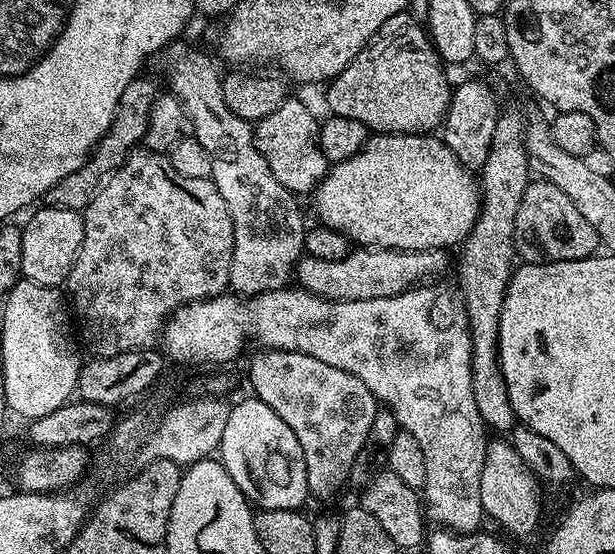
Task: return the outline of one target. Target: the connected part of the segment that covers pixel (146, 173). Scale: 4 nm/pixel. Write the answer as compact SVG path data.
M144 146L130 152L125 163L98 187L92 202L83 209L83 219L85 222L83 242L77 255L77 261L73 263L73 268L69 272L67 289L69 288L70 297L68 296L68 299L71 301L72 311L75 313L75 324L79 329L80 339L83 341L84 347L86 344L93 351L90 353L97 356L114 356L123 354L132 348L147 348L156 345L159 340L158 325L173 311L185 304L192 304L194 300L207 300L211 296L220 296L229 288L231 254L233 253L233 223L231 214L227 210L227 202L223 202L212 179L183 178L183 174L179 174L179 170L175 170L175 166L171 166L168 155L151 152Z

